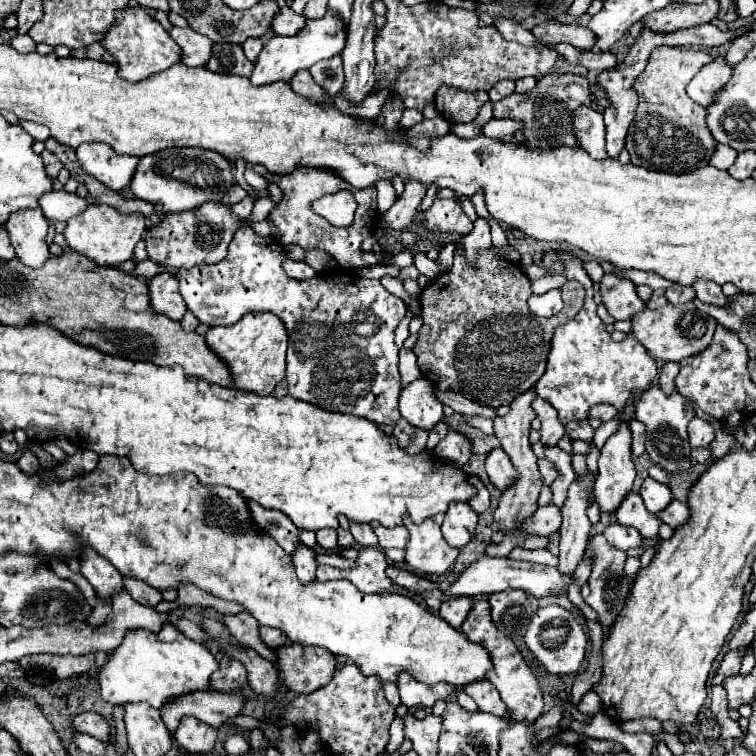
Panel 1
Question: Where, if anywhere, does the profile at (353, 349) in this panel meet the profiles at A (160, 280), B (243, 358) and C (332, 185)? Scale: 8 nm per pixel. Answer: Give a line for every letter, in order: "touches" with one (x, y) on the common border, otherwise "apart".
A: touches (179, 290)
B: touches (277, 317)
C: touches (347, 268)

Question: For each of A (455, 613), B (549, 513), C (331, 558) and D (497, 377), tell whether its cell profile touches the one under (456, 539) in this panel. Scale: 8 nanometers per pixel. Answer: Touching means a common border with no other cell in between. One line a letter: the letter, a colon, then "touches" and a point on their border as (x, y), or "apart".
A: apart
B: apart
C: apart
D: apart

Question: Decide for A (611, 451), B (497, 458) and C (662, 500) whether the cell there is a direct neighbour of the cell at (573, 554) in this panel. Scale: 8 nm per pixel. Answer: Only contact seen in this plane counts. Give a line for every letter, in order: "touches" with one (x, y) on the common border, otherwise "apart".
A: touches (593, 487)
B: apart
C: apart

